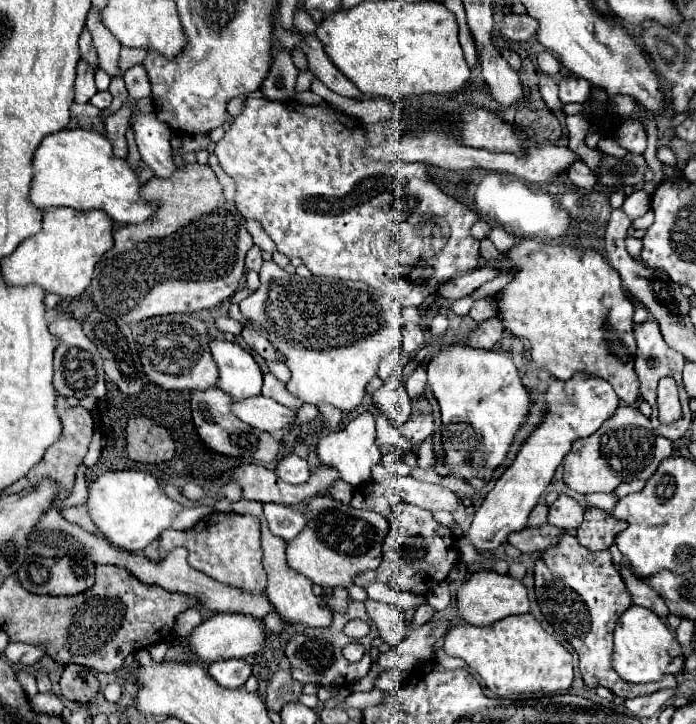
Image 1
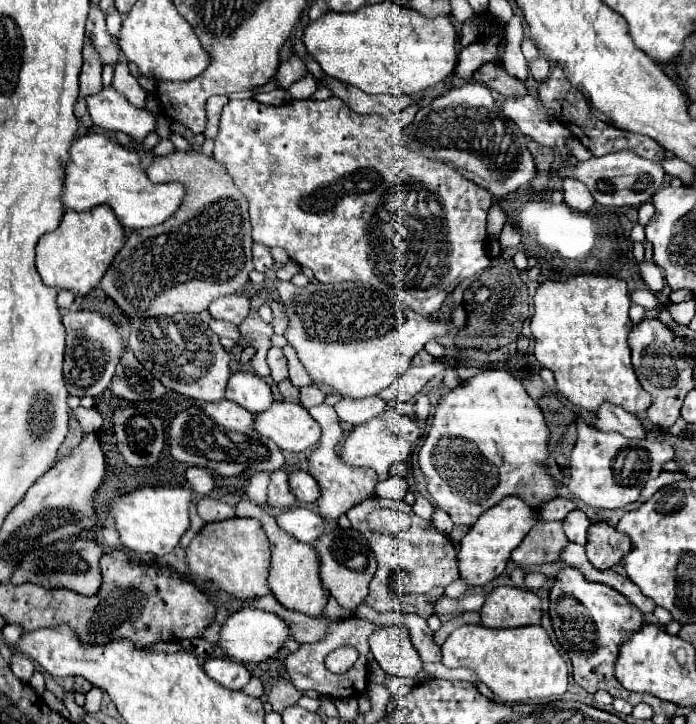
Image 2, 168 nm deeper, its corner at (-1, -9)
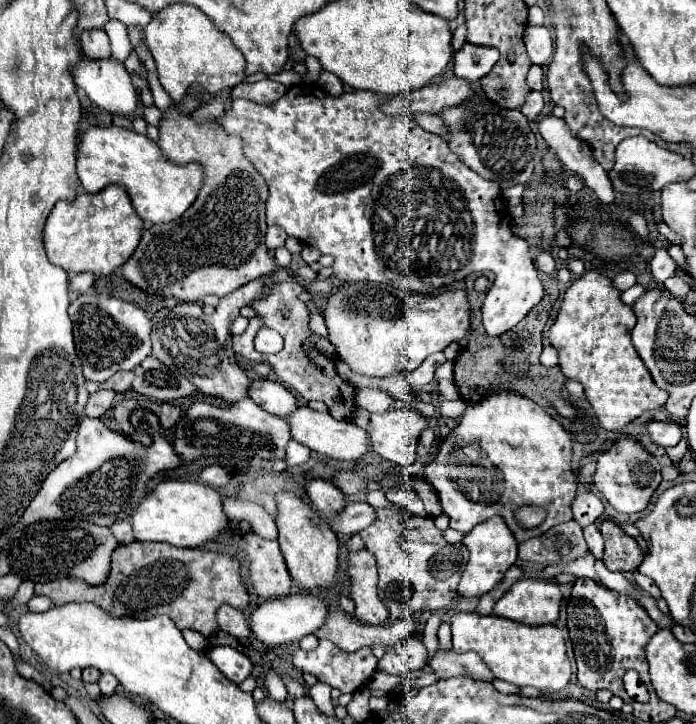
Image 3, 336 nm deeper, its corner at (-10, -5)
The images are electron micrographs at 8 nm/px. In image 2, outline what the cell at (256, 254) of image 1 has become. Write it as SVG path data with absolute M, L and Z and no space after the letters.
M254 243L254 265L256 265L256 271L260 273L266 273L272 265L274 265L274 259L270 255L270 247L262 245L262 243Z

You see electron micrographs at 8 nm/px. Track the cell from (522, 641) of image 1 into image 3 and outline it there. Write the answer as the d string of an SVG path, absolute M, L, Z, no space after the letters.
M455 613L451 617L451 631L453 649L457 653L475 651L501 681L517 687L529 685L541 691L561 691L571 681L571 663L567 659L565 641L555 625L527 627L497 615L481 617L477 613Z

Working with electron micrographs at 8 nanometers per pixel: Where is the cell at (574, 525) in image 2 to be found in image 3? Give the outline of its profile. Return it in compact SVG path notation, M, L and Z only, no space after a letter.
M595 523L587 525L587 527L583 529L583 535L585 535L587 545L591 547L591 553L593 553L597 559L601 559L601 555L603 555L603 537L601 537L597 525L595 525Z

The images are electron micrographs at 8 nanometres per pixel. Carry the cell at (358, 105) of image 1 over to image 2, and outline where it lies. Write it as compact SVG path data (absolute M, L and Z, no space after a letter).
M306 75L298 79L296 83L292 83L286 91L292 95L292 99L310 99L316 91L316 81L312 75Z

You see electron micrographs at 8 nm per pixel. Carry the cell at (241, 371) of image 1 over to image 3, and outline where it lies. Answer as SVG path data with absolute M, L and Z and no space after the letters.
M255 379L249 387L249 399L253 399L265 411L285 417L297 407L297 399L277 381L271 379Z

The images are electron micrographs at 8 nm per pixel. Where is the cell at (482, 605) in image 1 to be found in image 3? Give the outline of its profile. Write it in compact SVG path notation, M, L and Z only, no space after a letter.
M519 579L493 607L493 615L523 625L555 623L559 617L561 591L557 583L543 579Z

